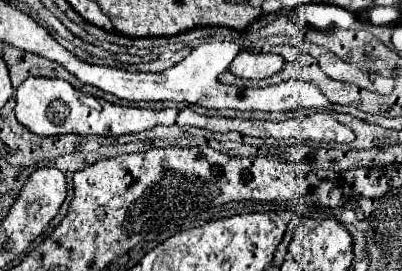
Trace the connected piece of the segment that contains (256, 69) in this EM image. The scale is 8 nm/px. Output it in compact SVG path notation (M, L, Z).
M239 52L229 66L229 72L245 80L265 80L281 72L281 68L283 68L283 58L277 54Z

